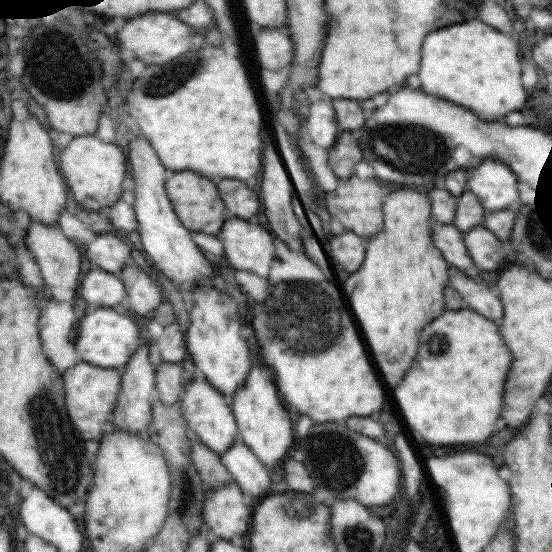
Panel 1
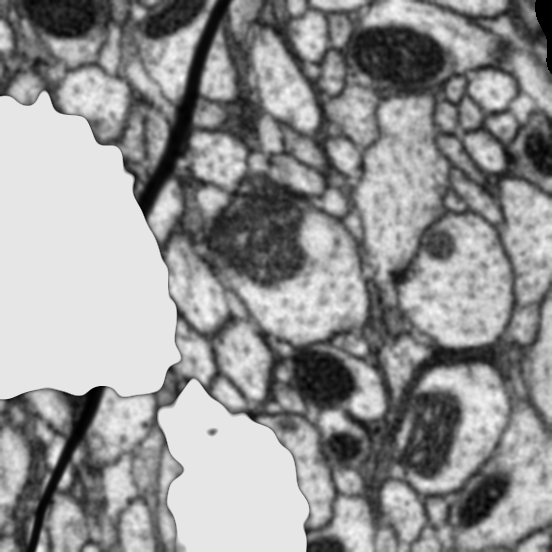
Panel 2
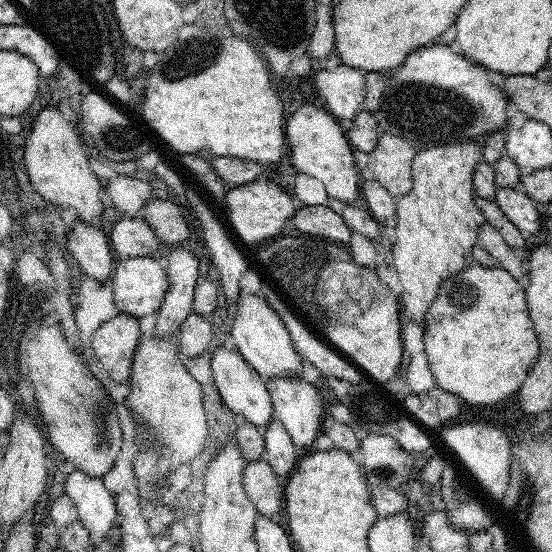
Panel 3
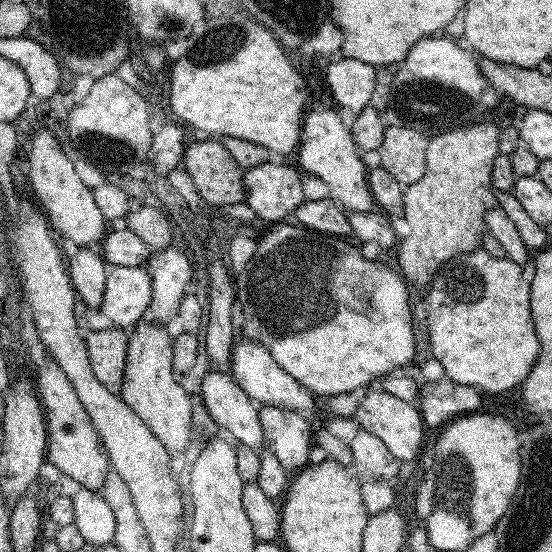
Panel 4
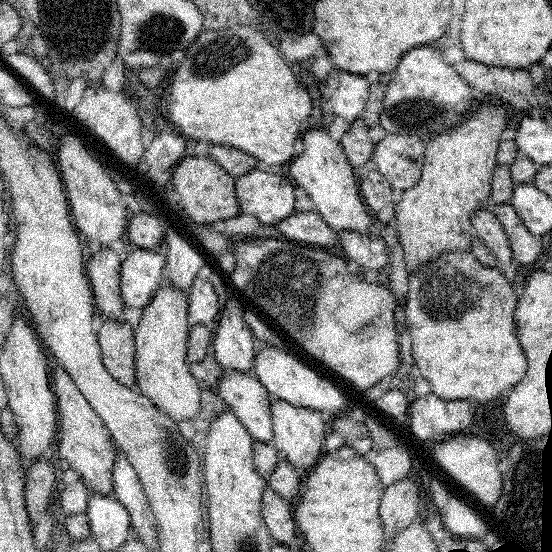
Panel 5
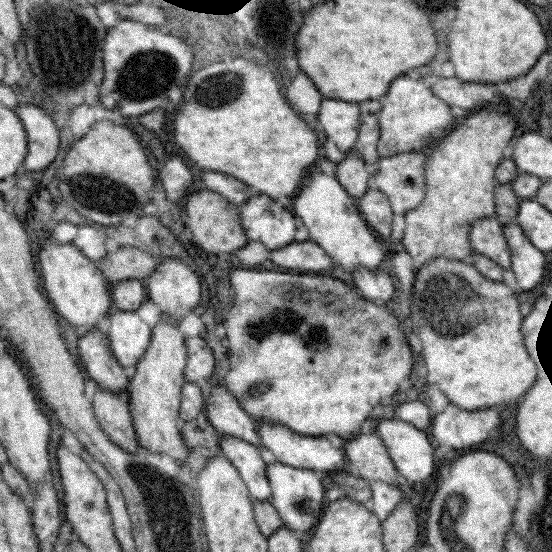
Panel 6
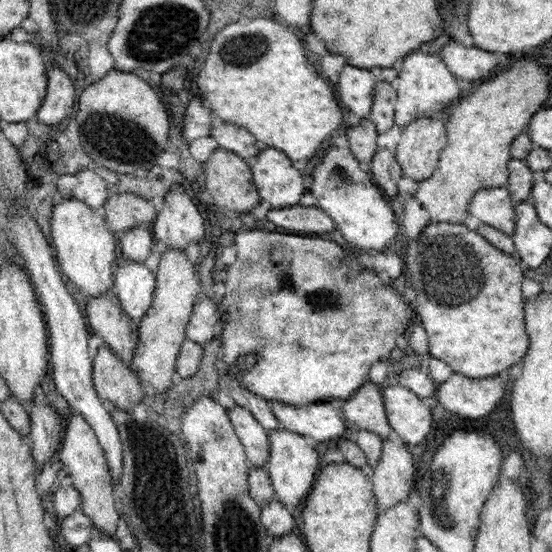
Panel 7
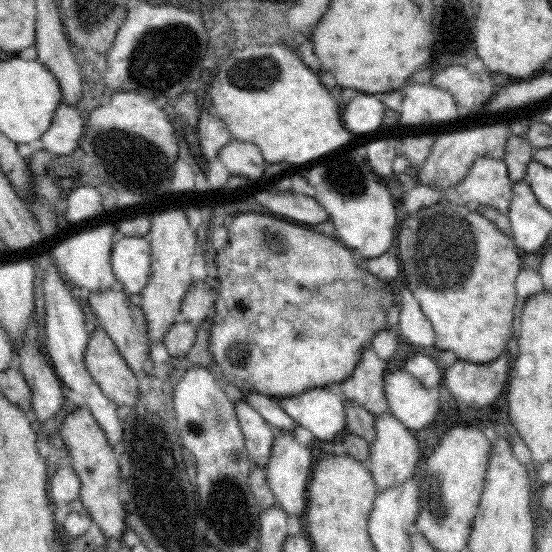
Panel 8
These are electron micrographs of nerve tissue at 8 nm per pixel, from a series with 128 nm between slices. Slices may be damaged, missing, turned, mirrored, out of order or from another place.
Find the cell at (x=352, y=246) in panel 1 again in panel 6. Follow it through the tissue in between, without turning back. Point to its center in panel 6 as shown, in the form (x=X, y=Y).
(x=375, y=207)

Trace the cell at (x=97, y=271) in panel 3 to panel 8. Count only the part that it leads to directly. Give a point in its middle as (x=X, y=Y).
(x=123, y=322)

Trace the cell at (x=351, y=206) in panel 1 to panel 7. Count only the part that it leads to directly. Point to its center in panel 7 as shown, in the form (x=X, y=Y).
(x=421, y=144)

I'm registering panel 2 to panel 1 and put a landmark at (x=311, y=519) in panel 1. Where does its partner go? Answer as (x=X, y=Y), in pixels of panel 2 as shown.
(x=295, y=437)

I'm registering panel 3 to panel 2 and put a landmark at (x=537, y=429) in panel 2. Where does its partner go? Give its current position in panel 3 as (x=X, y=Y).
(x=545, y=496)

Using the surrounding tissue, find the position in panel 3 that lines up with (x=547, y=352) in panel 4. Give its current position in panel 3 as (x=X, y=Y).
(x=542, y=357)

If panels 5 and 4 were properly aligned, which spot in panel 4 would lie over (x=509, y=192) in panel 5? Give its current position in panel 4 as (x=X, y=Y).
(x=517, y=183)

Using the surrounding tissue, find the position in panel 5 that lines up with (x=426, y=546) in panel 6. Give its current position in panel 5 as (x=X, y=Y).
(x=430, y=499)

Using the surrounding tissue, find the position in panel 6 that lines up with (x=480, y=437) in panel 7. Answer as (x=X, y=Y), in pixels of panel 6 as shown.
(x=486, y=464)

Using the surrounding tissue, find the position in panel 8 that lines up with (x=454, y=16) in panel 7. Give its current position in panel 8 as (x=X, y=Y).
(x=459, y=36)

